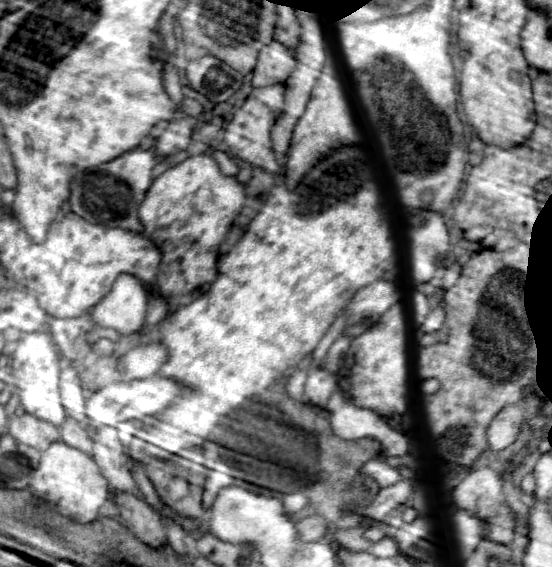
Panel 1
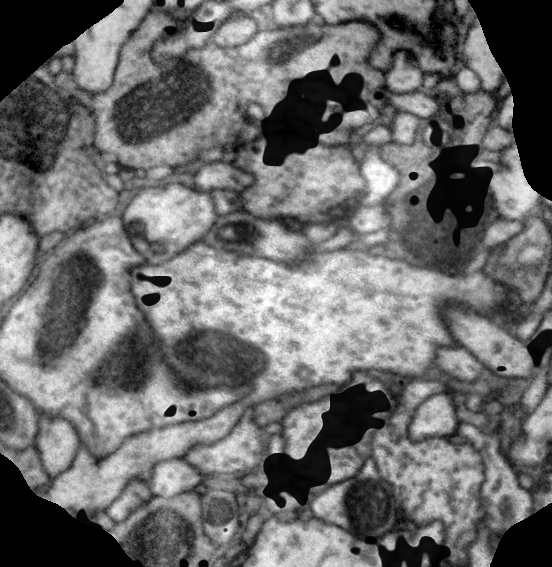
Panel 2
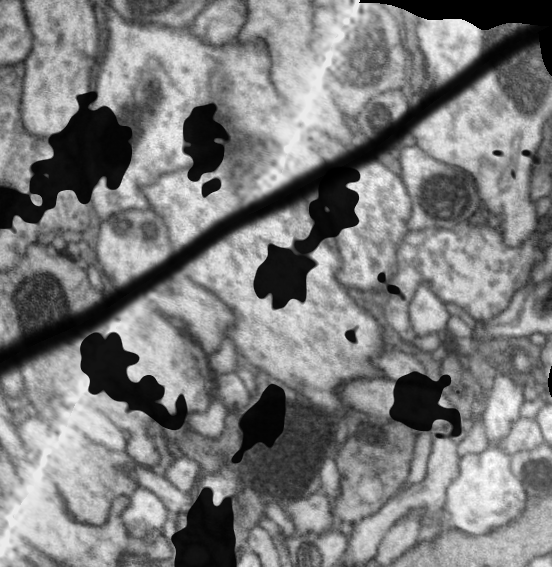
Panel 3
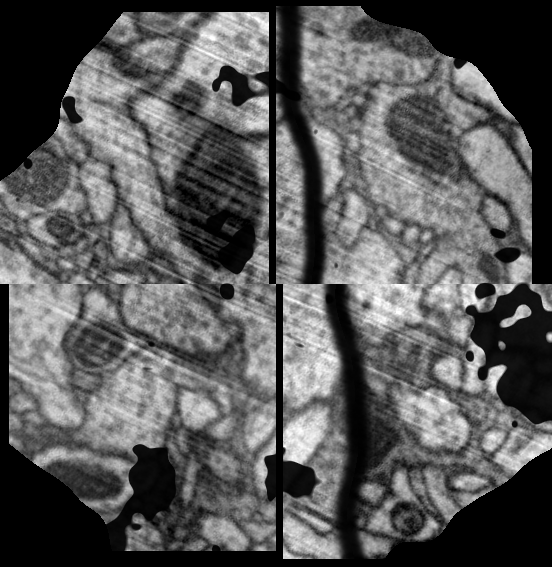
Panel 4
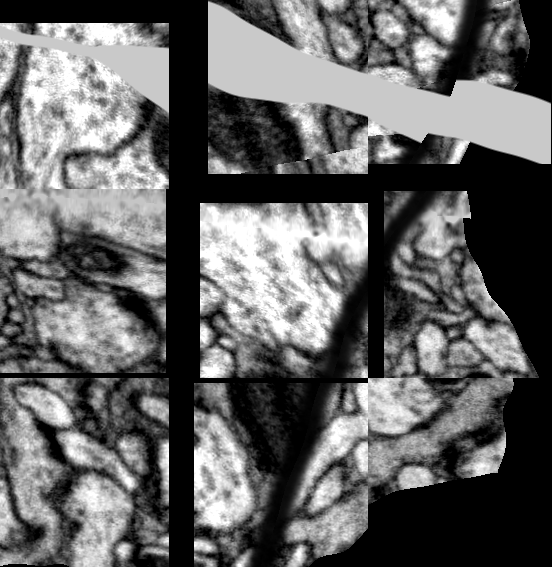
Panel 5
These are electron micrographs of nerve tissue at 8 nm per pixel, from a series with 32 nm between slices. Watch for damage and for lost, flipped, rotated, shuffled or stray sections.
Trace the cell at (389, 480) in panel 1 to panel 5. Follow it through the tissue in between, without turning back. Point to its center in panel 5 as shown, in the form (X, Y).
(136, 452)

